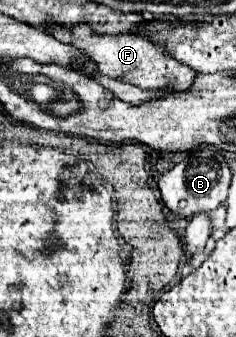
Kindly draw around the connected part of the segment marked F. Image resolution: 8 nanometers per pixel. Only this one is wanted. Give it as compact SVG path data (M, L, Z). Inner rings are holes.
M51 26L47 32L61 42L75 44L81 52L91 56L91 60L95 60L99 72L103 72L111 78L123 76L125 80L131 80L131 84L135 84L139 88L163 88L167 84L173 84L173 92L183 92L183 90L191 88L191 84L193 84L193 78L195 78L193 68L187 68L187 66L179 64L177 60L171 60L171 56L163 56L161 48L155 48L147 38L143 38L139 34L133 34L133 32L115 34L115 36L113 34L95 34L95 32L91 32L89 26L77 26L73 30Z

